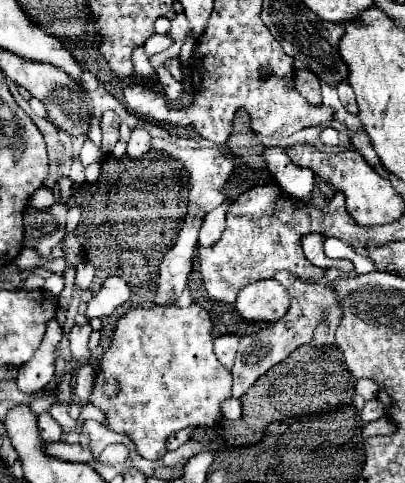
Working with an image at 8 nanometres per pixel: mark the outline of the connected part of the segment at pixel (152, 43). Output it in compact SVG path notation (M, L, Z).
M154 34L154 36L150 36L148 40L146 40L146 44L144 44L144 48L146 48L146 52L148 52L148 56L152 56L152 54L156 54L158 50L168 50L170 46L174 44L174 40L166 34L166 36L160 36L160 34Z

